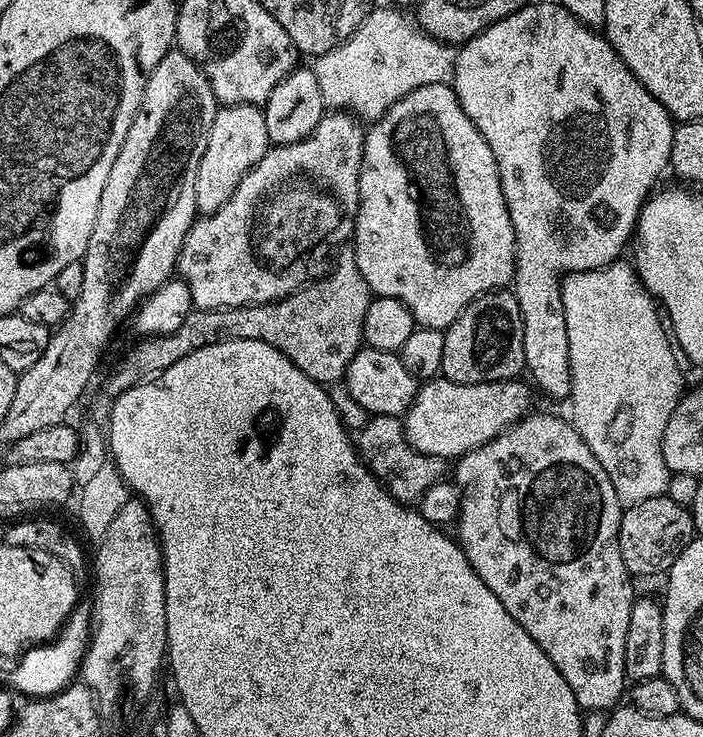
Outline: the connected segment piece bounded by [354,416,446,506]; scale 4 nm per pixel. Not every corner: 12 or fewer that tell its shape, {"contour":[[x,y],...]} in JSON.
{"contour":[[399,416],[355,433],[365,466],[401,504],[445,479],[445,461],[414,450]]}

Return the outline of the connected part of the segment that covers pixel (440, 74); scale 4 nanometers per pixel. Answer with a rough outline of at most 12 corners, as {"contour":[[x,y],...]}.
{"contour":[[376,6],[310,67],[329,109],[375,122],[451,81],[457,49]]}

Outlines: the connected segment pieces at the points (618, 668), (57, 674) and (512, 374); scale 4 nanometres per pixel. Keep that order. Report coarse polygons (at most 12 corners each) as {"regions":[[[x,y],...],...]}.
{"regions":[[[533,411],[455,461],[458,543],[581,710],[626,692],[614,482]],[[82,600],[49,642],[27,649],[8,678],[28,698],[79,673],[91,639]],[[515,291],[483,292],[446,329],[443,379],[525,371]]]}

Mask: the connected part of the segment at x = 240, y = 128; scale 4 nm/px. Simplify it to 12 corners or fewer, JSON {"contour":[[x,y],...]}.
{"contour":[[254,104],[217,107],[194,182],[211,214],[269,150]]}

